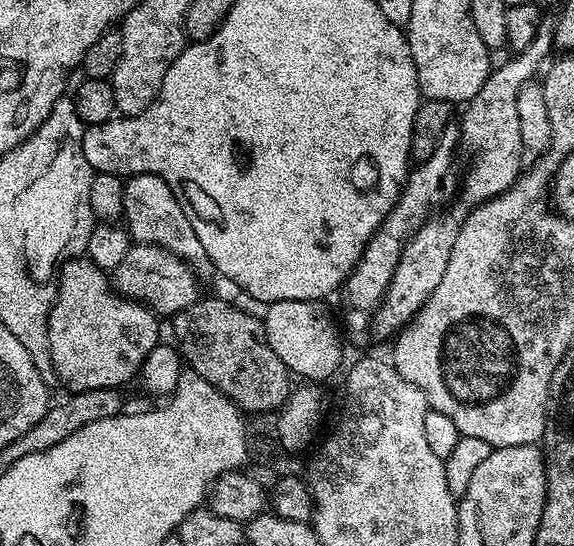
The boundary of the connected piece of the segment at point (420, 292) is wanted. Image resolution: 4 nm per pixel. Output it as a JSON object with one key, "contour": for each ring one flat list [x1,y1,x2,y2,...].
{"contour":[[543,18,536,30,536,38,532,38,532,46,528,46,522,52,514,52,503,67,491,71,484,86,480,86,480,94,473,96,461,109,460,144,463,149,466,147,468,151,474,152,474,157,470,160,470,169,463,180,461,177,460,195,457,199,445,210,431,215,420,223,403,243,390,285,382,295,382,303,374,312,372,332,380,339,389,341,401,332,428,302,436,286,440,286,440,278,444,278,444,270,448,270,448,258,452,258,452,246,460,234,460,226,464,226,470,211,508,190,522,175,524,149,520,138,520,113,516,107,516,98,520,94,520,86,535,79,534,71,537,70,538,63,552,52,554,25,553,19]]}

